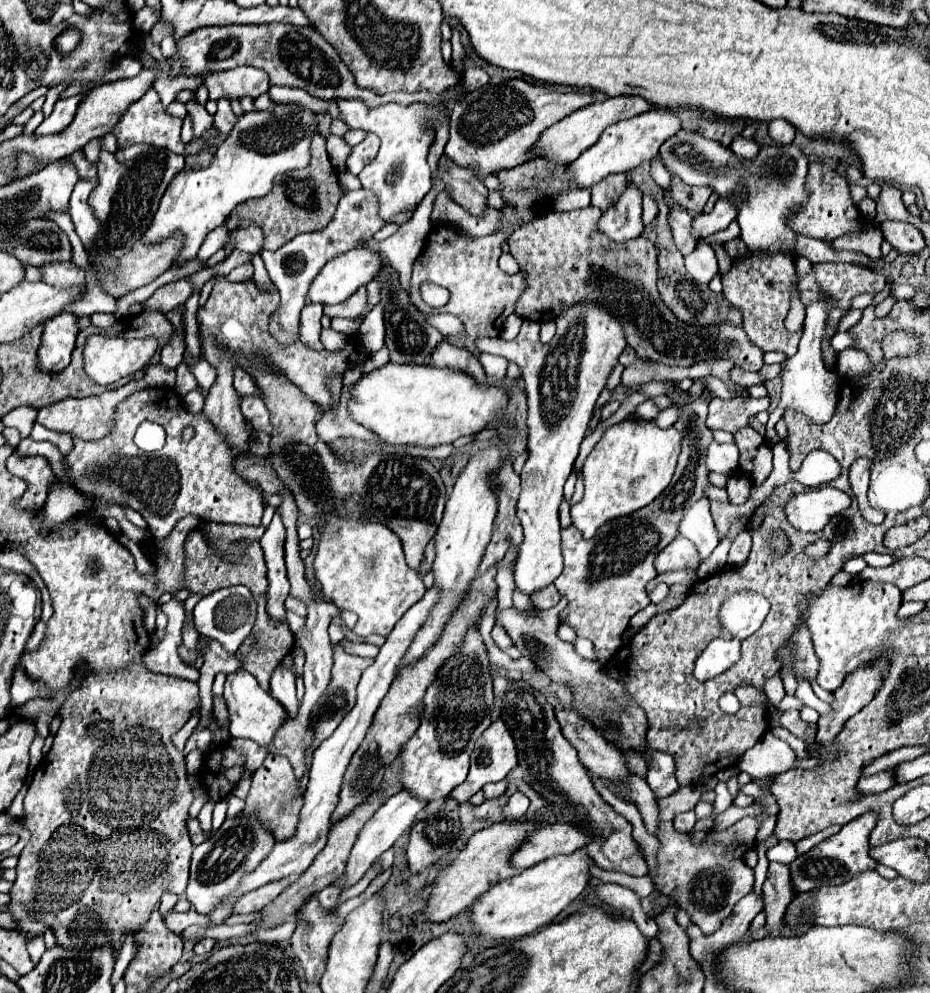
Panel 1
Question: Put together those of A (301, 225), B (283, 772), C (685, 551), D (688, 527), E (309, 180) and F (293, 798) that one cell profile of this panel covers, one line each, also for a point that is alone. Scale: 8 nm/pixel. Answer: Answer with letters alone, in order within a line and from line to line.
A E
B F
C
D

